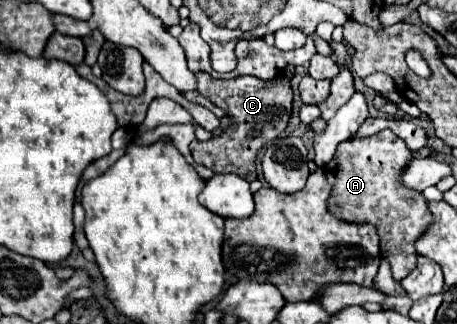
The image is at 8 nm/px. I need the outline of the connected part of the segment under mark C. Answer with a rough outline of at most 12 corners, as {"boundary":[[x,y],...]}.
{"boundary":[[213,79],[197,91],[233,127],[191,143],[197,163],[255,181],[257,151],[291,117],[291,85]]}

